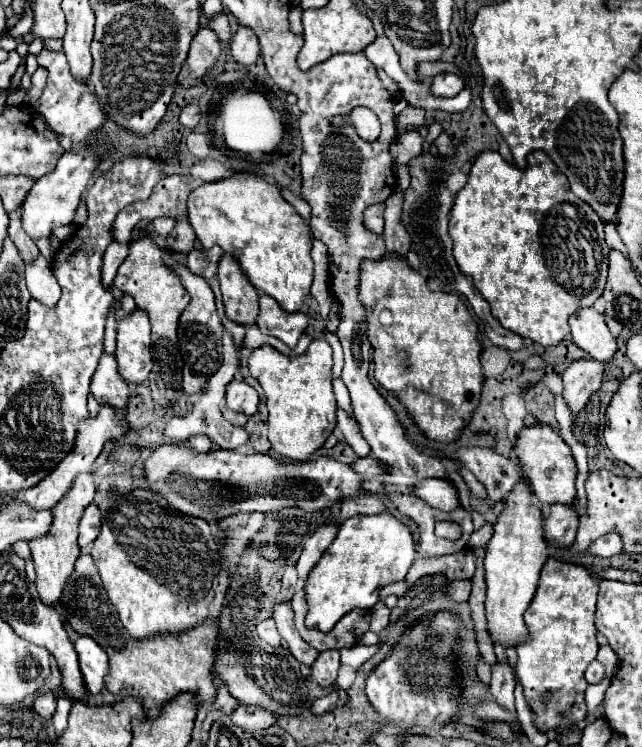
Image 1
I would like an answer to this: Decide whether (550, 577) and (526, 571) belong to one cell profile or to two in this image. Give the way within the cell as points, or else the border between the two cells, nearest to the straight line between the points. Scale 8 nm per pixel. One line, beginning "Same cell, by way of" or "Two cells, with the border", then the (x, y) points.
Two cells, with the border (516, 647), (527, 639), (528, 632), (524, 615), (537, 591), (541, 570), (545, 562), (552, 555)

